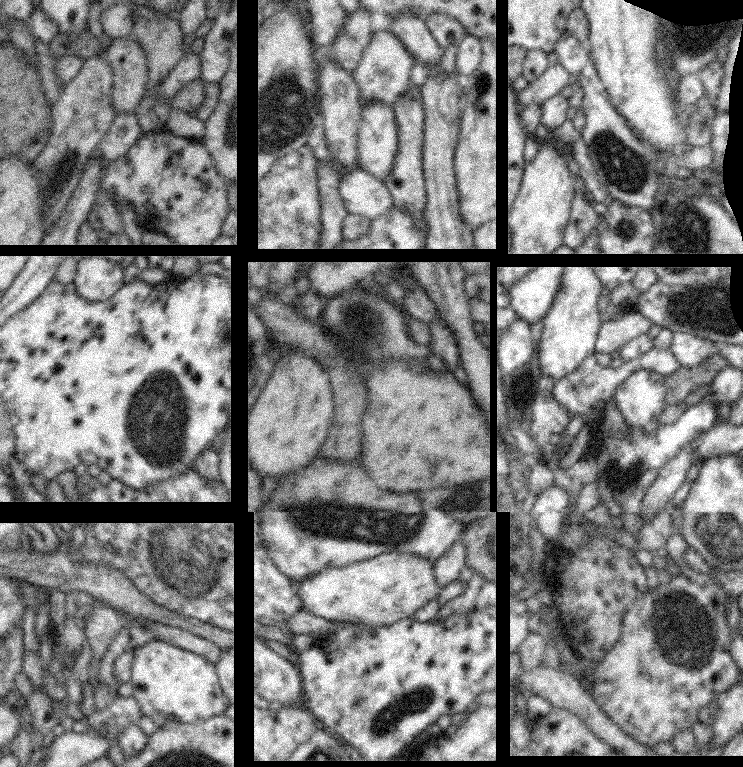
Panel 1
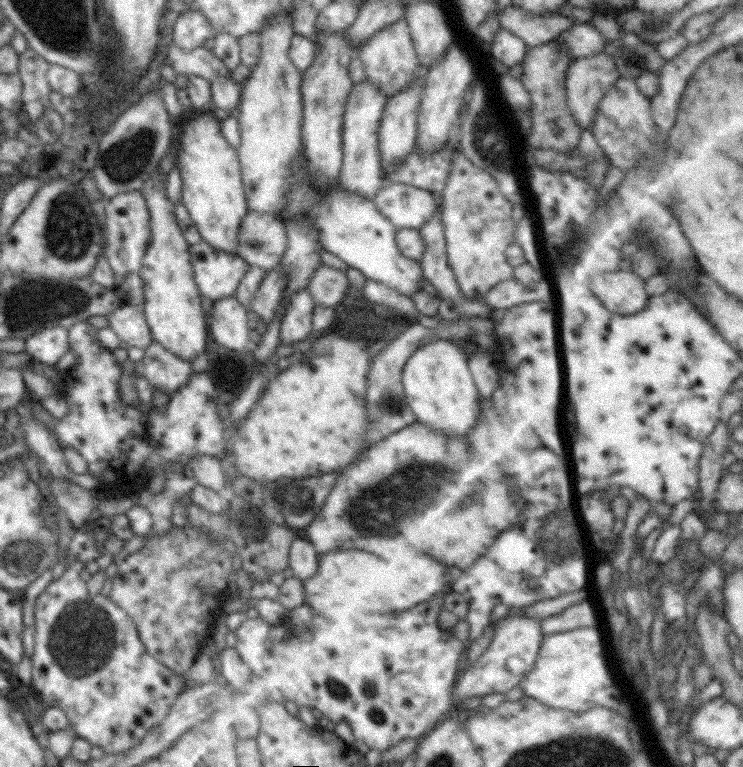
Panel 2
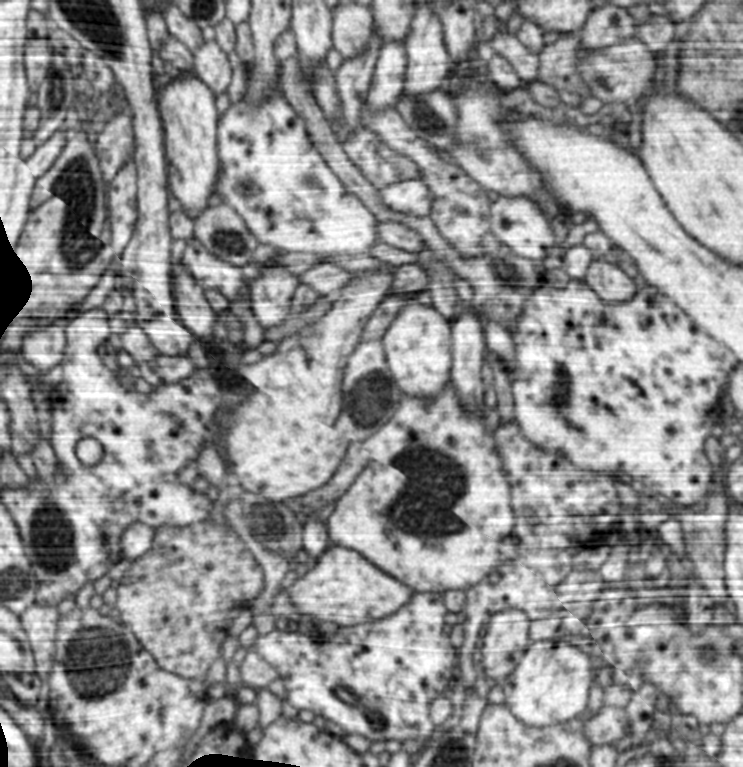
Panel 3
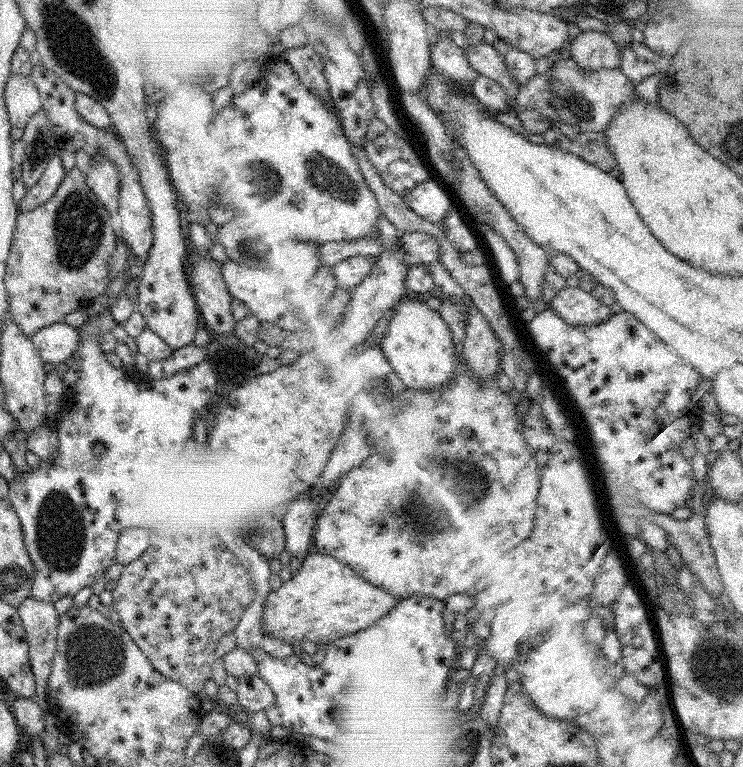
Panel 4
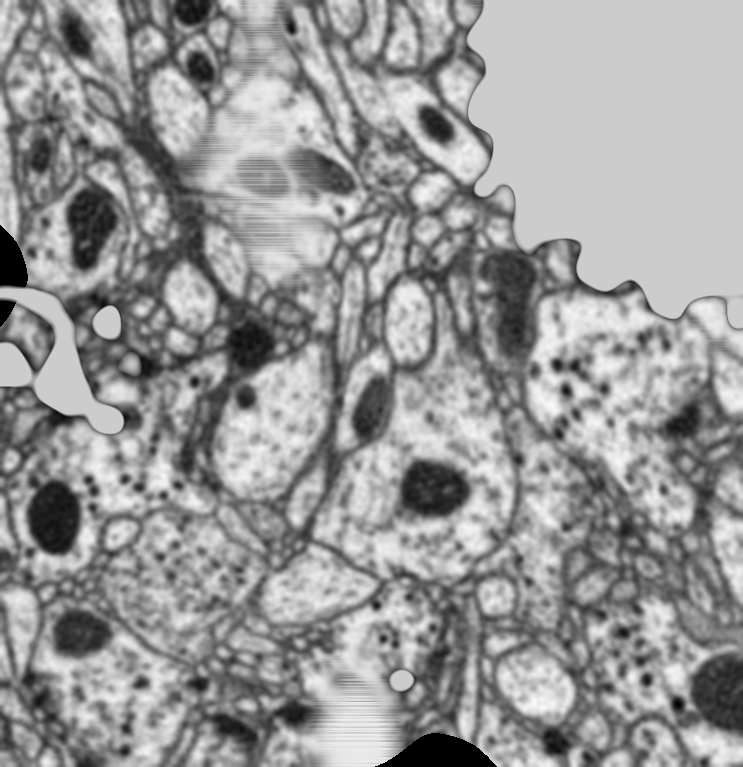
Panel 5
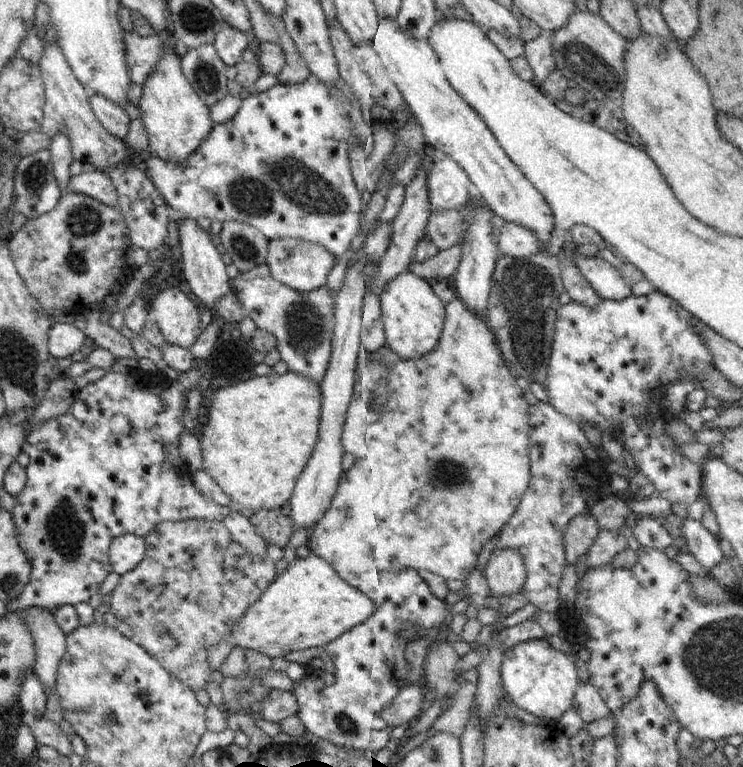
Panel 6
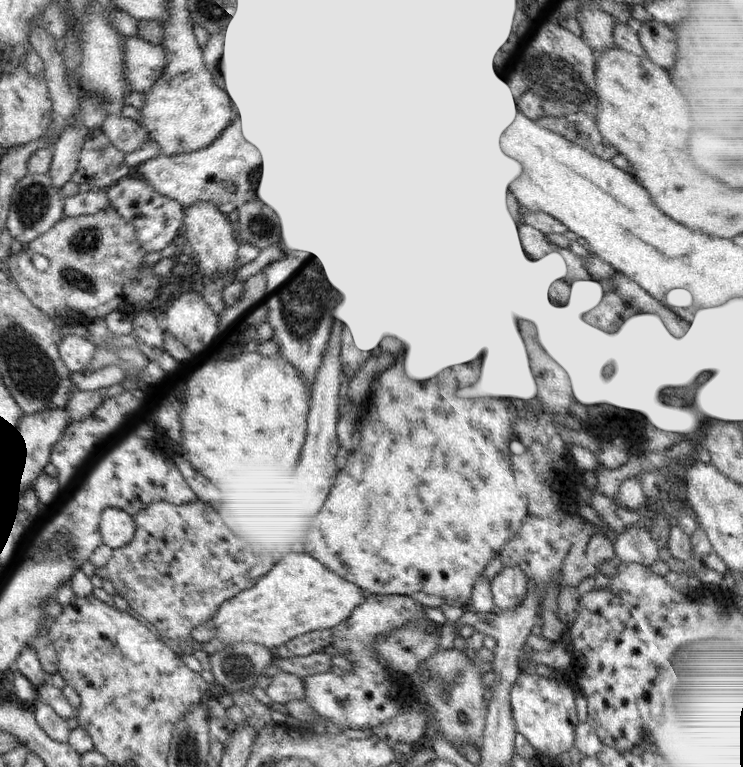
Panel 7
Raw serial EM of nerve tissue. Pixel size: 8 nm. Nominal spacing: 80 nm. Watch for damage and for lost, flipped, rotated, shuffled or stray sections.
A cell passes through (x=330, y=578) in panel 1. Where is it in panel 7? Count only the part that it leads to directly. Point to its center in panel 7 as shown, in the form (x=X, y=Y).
(x=301, y=596)

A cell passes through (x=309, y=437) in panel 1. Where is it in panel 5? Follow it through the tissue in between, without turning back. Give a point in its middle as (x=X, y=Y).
(x=409, y=316)

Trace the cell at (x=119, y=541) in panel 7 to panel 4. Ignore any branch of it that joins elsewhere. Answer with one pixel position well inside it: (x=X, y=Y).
(x=131, y=544)

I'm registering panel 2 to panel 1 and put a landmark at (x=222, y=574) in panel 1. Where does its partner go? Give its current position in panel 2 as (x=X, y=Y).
(x=522, y=540)

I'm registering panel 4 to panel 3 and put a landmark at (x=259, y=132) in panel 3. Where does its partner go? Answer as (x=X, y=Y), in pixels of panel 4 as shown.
(x=272, y=128)

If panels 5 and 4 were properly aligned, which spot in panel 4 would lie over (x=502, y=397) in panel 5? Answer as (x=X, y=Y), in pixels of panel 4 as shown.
(x=530, y=401)

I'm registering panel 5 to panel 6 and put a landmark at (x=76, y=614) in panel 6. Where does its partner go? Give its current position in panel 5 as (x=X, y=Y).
(x=57, y=595)

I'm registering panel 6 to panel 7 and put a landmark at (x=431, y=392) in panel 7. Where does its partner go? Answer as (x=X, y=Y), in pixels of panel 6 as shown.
(x=449, y=382)

